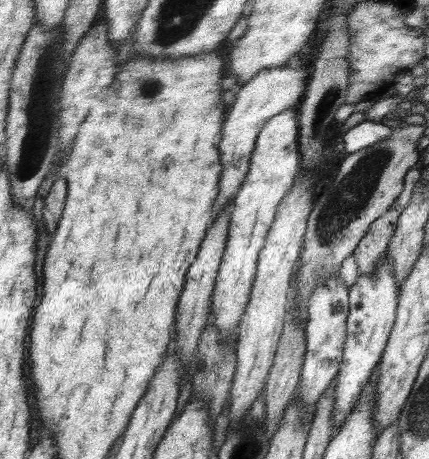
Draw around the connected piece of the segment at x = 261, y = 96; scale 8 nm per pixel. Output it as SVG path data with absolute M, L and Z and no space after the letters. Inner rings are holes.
M286 65L285 67L269 68L260 71L245 85L235 89L235 99L230 105L229 112L227 112L225 130L222 130L223 135L220 142L223 170L220 180L220 192L218 192L216 202L216 217L224 208L231 206L231 202L241 190L242 184L245 183L246 171L249 170L249 162L262 127L273 116L289 110L289 108L295 106L300 98L304 97L308 74L310 72L308 72L306 66L291 68Z

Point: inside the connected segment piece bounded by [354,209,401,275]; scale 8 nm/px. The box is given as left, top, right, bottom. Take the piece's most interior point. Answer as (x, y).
(374, 245)

